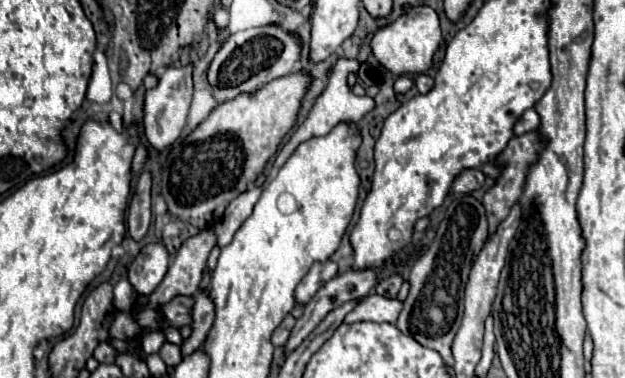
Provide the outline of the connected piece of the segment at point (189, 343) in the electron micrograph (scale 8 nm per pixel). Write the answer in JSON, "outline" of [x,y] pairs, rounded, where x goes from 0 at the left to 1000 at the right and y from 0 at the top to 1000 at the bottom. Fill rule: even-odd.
{"outline":[[[318,767],[312,778],[312,815],[309,815],[309,878],[306,894],[293,905],[290,931],[293,942],[312,931],[322,921],[322,910],[331,894],[331,873],[338,868],[338,852],[344,847],[344,810],[338,810],[338,788],[331,767]]]}

